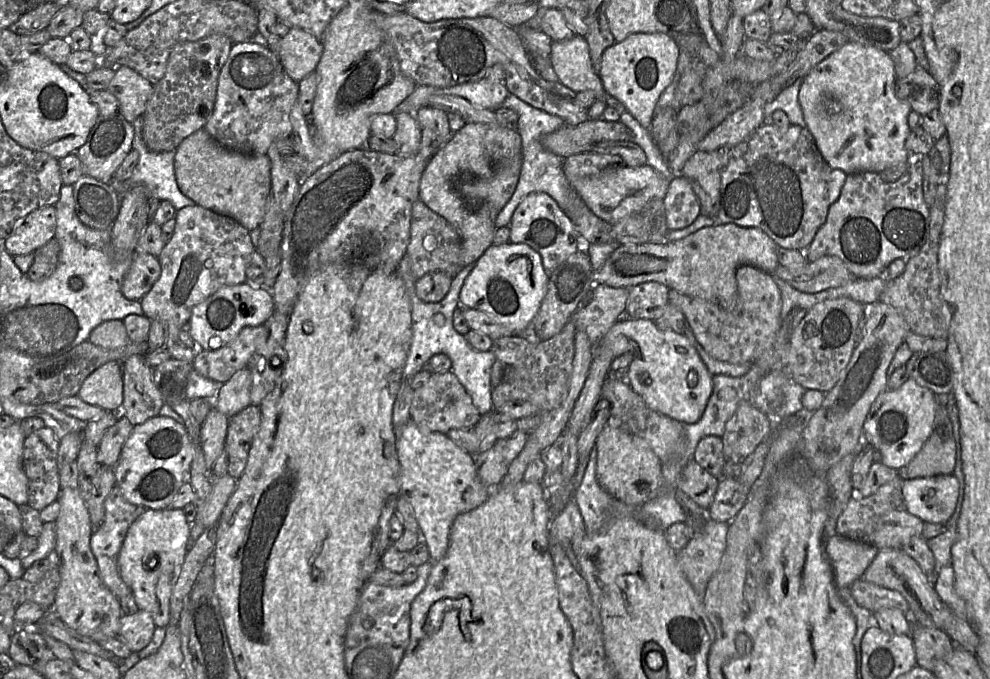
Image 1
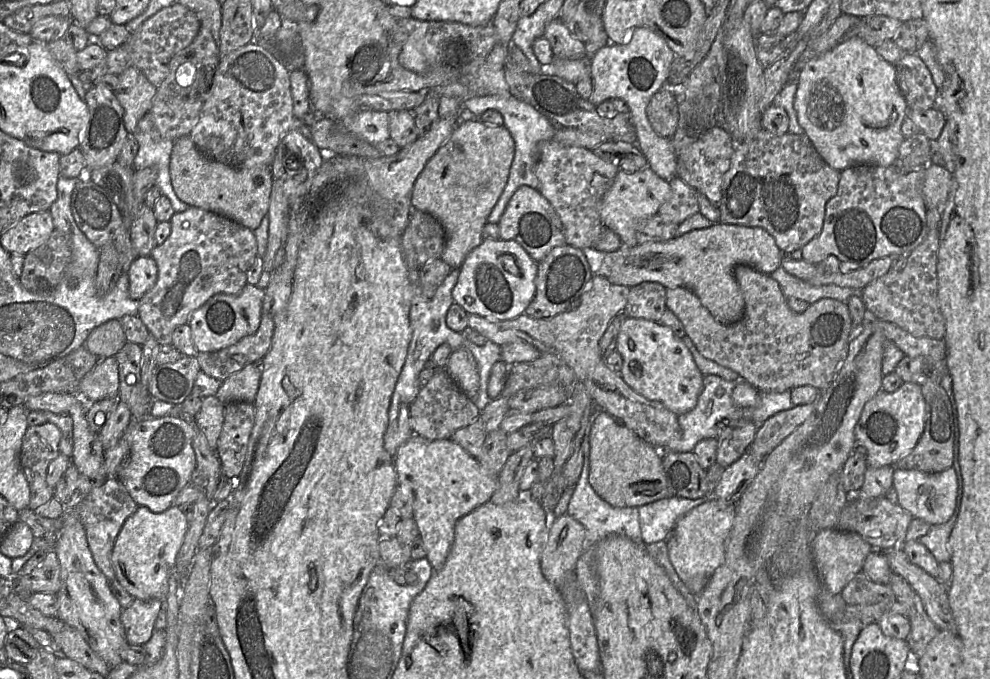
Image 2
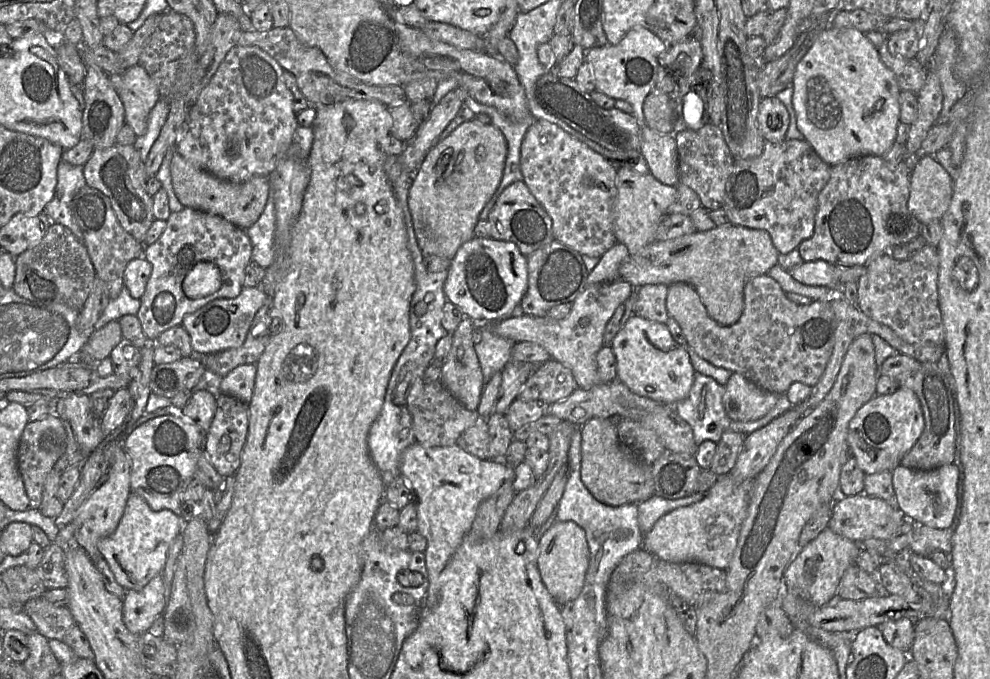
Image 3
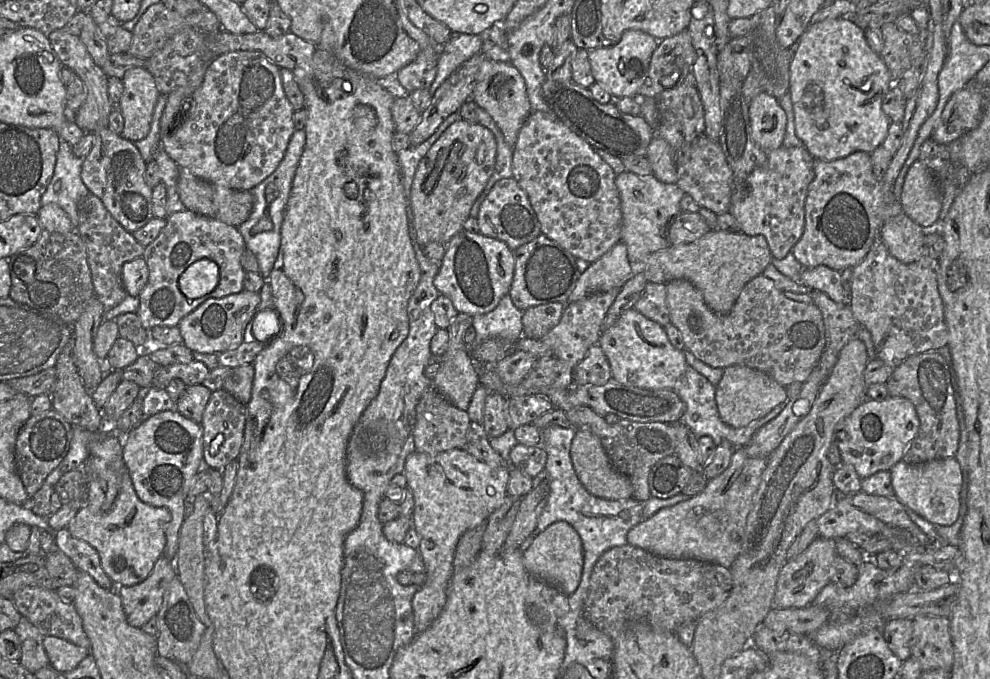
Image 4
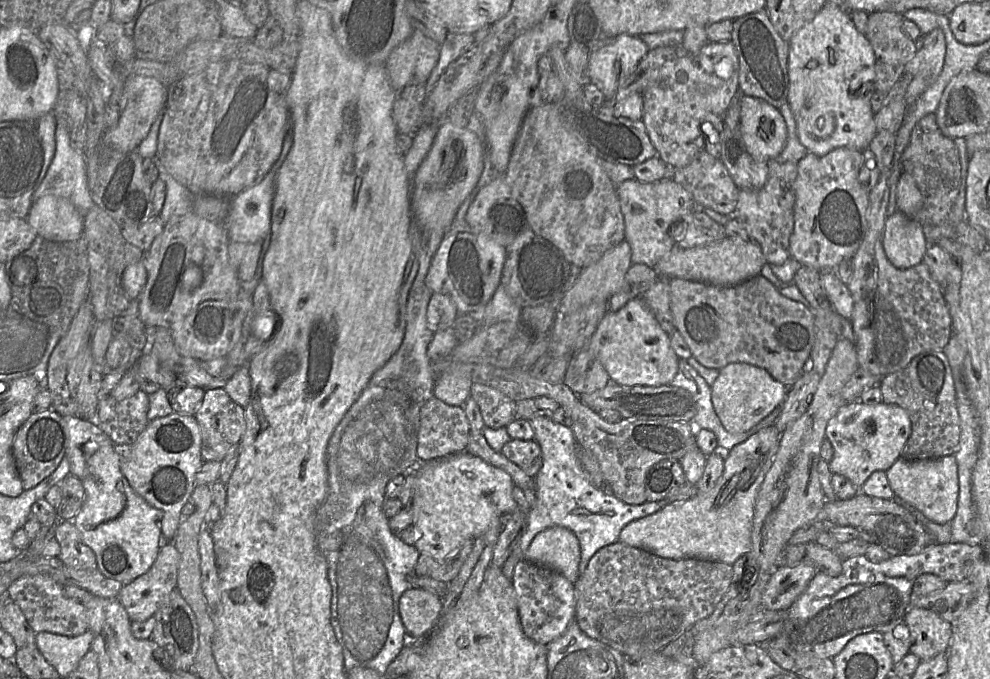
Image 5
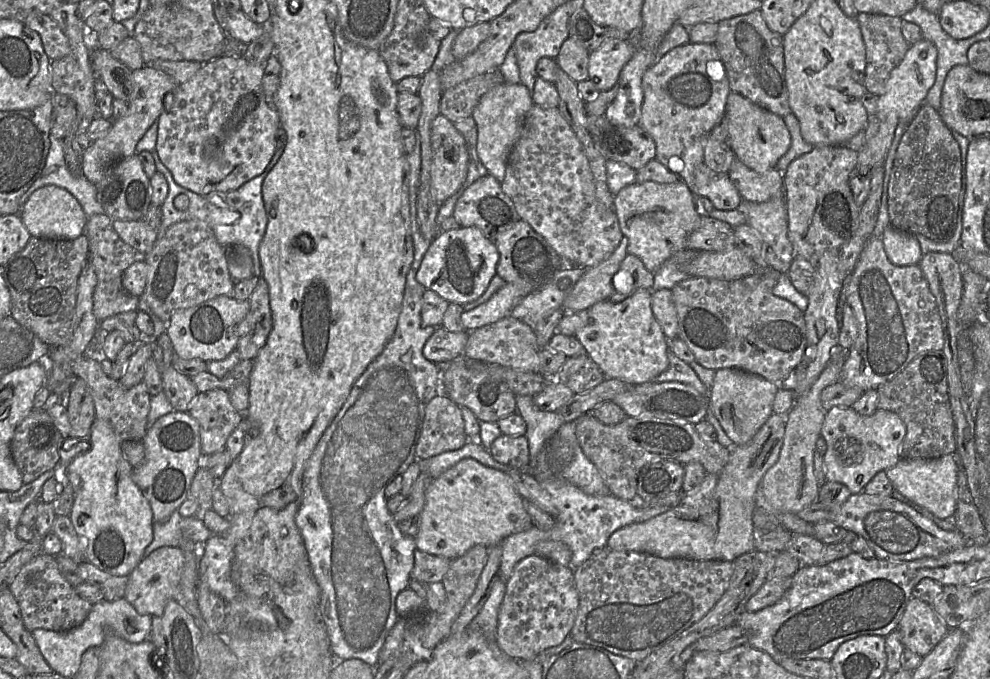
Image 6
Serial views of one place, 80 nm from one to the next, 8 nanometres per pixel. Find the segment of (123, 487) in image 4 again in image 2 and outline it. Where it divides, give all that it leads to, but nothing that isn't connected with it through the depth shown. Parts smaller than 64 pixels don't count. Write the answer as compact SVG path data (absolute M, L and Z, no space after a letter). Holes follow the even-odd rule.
M145 506L124 522L113 546L111 563L116 579L134 597L141 600L159 599L164 602L169 576L175 572L177 554L189 527L178 506L154 513Z

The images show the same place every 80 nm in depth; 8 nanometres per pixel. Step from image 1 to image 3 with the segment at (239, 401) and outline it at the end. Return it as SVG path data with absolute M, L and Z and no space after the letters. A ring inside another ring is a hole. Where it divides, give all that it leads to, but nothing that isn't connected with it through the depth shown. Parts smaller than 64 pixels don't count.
M256 364L240 365L222 379L220 393L230 395L248 404L253 396L257 366Z

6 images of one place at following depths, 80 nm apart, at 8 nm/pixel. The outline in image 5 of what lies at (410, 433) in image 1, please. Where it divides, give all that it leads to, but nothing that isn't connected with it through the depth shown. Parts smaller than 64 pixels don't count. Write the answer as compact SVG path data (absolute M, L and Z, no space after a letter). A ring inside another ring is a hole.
M463 451L443 458L421 462L424 463L422 463L418 468L415 468L415 471L413 471L415 475L415 492L412 500L413 510L412 524L417 526L421 531L421 536L415 543L415 547L418 549L420 554L429 555L436 560L444 559L445 557L450 555L452 551L460 548L466 541L475 540L480 535L482 535L492 525L494 520L497 520L498 518L504 515L509 515L518 508L518 505L512 495L514 483L511 476L504 470L500 469L499 467L487 463L479 456L475 456L471 453ZM407 589L399 599L399 612L409 639L422 639L440 622L443 599L425 589Z

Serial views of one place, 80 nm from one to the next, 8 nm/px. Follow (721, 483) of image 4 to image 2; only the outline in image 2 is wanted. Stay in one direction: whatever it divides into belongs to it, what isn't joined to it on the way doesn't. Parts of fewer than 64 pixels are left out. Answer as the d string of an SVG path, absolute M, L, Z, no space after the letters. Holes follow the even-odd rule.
M710 499L693 508L675 524L667 538L669 560L691 593L699 596L713 573L724 563L727 538L732 530L736 505Z

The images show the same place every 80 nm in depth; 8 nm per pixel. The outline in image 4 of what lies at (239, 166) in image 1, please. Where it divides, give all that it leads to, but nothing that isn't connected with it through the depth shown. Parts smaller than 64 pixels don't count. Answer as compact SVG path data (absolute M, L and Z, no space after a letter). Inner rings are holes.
M179 169L177 183L180 200L194 213L238 227L252 211L250 190L233 190L200 179L186 169Z

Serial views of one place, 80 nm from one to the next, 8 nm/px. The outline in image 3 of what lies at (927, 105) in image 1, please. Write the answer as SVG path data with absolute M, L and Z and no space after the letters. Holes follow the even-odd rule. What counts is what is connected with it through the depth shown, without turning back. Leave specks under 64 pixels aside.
M887 40L877 48L881 61L893 71L900 90L917 94L925 84L927 68L916 58L906 59L890 53Z

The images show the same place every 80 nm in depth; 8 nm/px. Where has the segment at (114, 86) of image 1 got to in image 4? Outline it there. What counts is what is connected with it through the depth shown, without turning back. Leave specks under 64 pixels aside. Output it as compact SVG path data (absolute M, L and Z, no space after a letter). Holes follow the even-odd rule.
M142 67L128 70L122 78L124 90L117 107L124 117L120 136L136 142L144 139L151 127L153 111L160 93L152 74Z

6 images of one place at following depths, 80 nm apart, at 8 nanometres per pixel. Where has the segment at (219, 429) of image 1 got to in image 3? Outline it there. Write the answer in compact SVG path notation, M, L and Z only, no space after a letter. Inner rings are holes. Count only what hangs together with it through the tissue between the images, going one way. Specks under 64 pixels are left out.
M198 390L192 393L179 415L197 425L205 434L211 426L215 412L216 396L206 390Z

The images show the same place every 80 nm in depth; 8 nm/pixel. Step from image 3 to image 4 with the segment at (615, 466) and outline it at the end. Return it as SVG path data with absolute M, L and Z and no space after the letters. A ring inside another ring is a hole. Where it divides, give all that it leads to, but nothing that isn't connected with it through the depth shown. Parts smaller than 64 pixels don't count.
M577 430L570 453L577 477L589 493L606 500L632 498L630 480L614 468L600 438L591 430Z

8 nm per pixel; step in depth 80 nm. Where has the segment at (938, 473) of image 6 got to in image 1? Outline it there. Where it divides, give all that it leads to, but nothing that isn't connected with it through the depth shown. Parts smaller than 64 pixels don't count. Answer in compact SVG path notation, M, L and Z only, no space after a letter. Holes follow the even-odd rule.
M954 474L917 477L904 480L902 493L909 513L924 522L946 524L958 502L959 482Z

